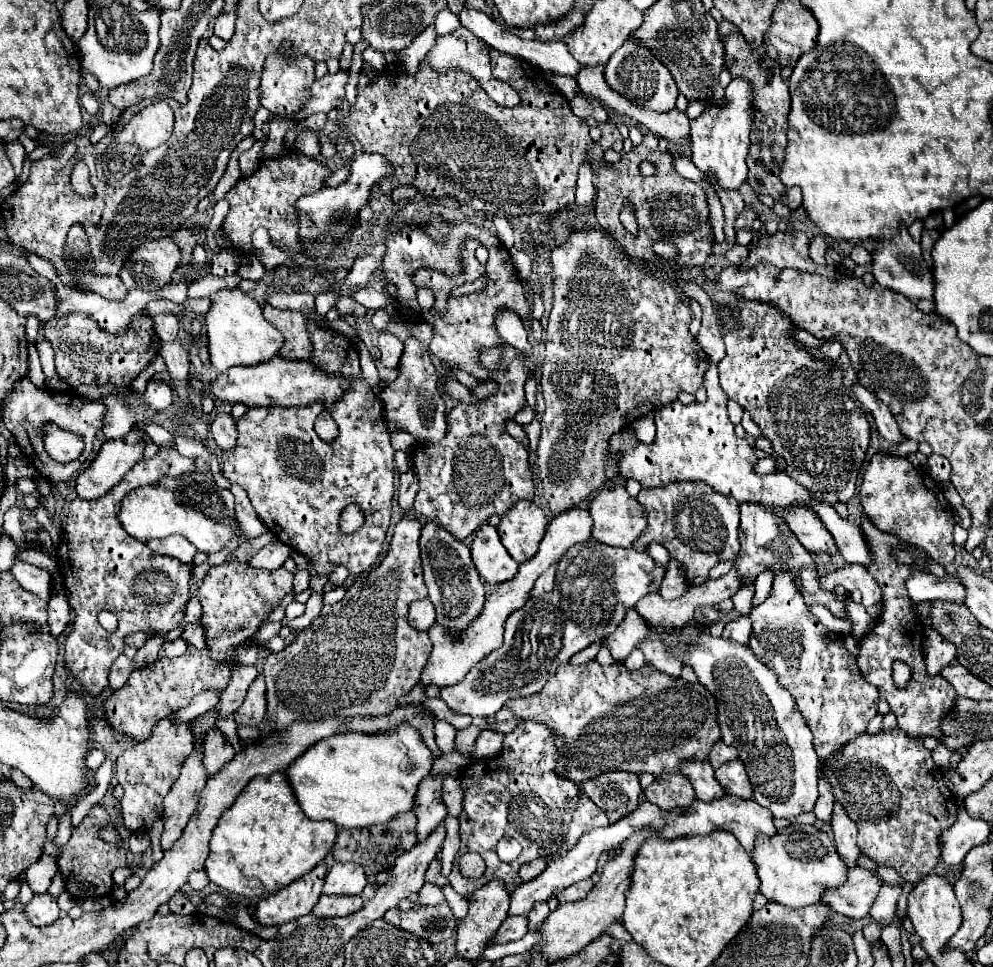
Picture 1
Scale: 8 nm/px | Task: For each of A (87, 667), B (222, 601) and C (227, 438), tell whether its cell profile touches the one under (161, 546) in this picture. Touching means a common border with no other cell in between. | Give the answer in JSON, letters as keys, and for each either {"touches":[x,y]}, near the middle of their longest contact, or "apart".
{"A":{"touches":[166,555]},"B":"apart","C":"apart"}

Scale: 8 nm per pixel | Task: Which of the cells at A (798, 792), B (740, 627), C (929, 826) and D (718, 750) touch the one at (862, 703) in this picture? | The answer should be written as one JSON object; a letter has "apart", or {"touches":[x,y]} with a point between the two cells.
{"A":{"touches":[791,695]},"B":{"touches":[751,629]},"C":{"touches":[848,741]},"D":"apart"}

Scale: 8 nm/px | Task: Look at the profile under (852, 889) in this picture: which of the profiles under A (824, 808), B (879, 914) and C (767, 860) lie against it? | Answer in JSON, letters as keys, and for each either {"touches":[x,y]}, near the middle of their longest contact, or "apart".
{"A":"apart","B":{"touches":[874,899]},"C":{"touches":[836,887]}}

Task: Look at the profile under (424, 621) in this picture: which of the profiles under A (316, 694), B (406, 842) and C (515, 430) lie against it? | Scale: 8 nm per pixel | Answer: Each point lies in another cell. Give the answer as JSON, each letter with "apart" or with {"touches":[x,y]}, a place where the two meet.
{"A":{"touches":[407,615]},"B":"apart","C":"apart"}

